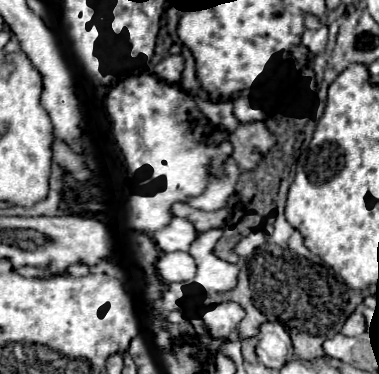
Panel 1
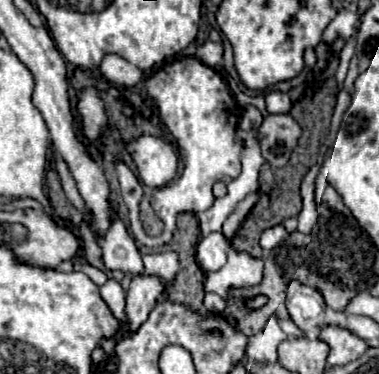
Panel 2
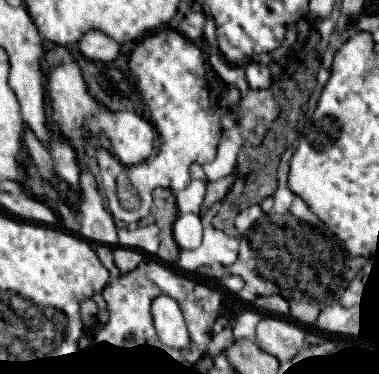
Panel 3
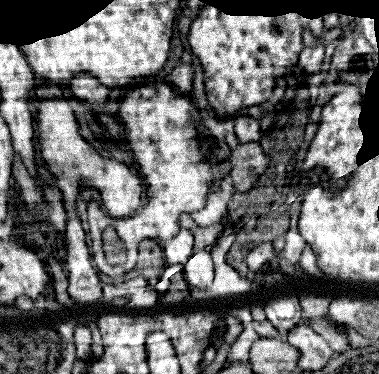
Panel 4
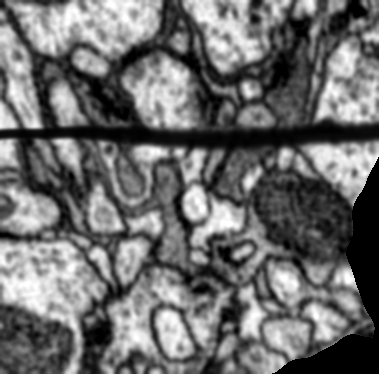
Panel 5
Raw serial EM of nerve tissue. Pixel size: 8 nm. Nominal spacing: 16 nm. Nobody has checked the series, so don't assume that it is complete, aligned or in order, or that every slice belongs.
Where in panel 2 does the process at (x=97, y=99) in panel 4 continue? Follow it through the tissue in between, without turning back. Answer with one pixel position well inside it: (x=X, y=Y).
(x=122, y=73)

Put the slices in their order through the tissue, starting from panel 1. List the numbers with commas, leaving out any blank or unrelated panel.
1, 4, 3, 5, 2

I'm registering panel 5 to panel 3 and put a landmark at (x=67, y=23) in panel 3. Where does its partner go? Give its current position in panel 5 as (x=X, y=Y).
(x=56, y=37)

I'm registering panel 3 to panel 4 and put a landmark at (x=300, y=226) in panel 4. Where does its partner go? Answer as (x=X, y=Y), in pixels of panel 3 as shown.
(x=288, y=183)

